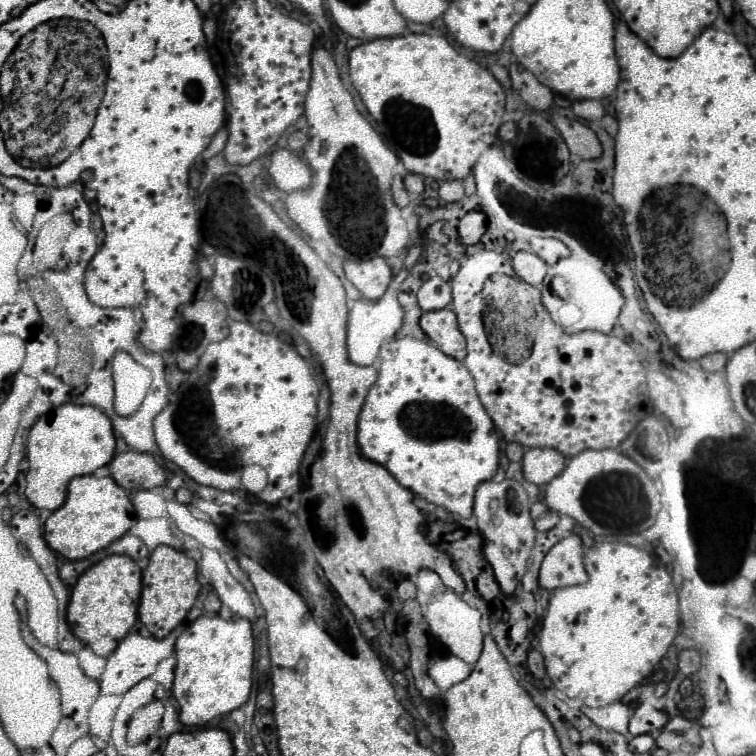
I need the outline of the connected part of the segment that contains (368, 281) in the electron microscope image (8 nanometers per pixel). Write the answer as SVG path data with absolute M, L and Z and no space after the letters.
M374 256L370 260L362 260L362 262L346 260L344 272L346 272L346 278L368 300L378 300L386 292L390 280L392 280L392 268L388 266L388 262L382 256Z

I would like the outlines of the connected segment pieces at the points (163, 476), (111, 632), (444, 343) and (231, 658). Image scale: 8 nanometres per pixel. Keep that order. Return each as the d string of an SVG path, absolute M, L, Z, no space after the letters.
M134 450L116 454L110 462L110 476L124 490L152 490L164 486L168 480L166 470L150 454L140 454Z
M108 556L88 568L76 582L68 606L68 624L72 632L98 656L108 656L138 620L142 592L142 570L128 556Z
M442 308L442 310L424 312L420 318L420 326L426 332L426 336L434 340L444 354L456 360L466 358L466 340L458 330L456 314L452 310Z
M200 616L176 640L176 678L172 694L180 704L180 722L204 726L216 716L230 714L248 702L254 670L254 638L246 618L224 620Z

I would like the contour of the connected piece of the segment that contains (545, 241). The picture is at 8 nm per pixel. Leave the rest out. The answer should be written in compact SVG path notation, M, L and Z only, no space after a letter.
M532 238L530 246L532 246L532 252L538 254L548 264L556 264L558 260L570 256L568 246L556 238Z

